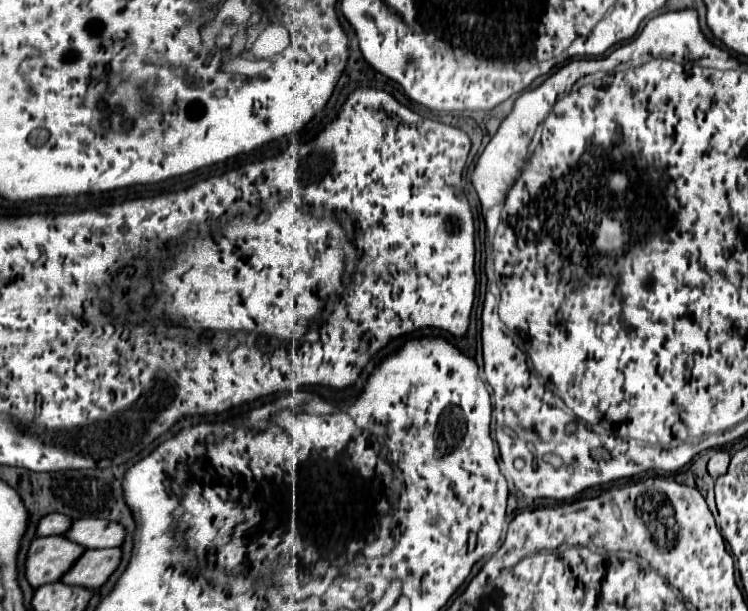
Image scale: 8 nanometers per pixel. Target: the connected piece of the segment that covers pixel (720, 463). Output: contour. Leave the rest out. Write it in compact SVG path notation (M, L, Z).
M715 452L715 454L711 456L709 464L707 464L709 474L711 474L713 478L725 474L725 472L727 472L727 466L729 466L729 460L731 460L731 456L729 456L727 452Z

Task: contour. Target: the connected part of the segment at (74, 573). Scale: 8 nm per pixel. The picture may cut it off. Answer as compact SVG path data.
M121 548L85 550L79 556L79 560L63 574L61 582L69 586L83 586L89 590L99 588L115 572L119 560L121 560Z

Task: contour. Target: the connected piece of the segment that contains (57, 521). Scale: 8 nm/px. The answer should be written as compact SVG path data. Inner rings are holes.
M47 514L37 522L37 536L53 536L53 534L63 534L69 528L69 518L63 514Z

